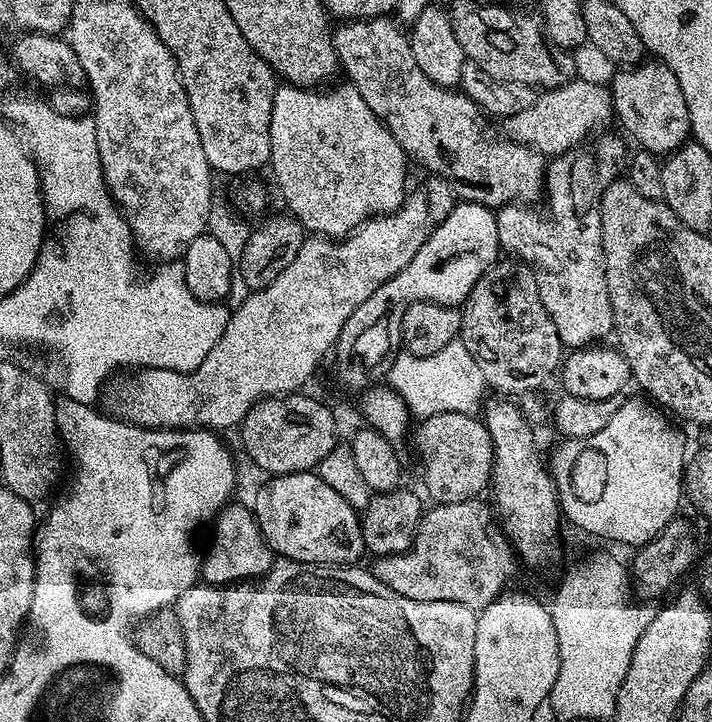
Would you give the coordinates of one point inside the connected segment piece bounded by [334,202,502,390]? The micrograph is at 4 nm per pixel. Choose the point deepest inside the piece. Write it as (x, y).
(457, 252)

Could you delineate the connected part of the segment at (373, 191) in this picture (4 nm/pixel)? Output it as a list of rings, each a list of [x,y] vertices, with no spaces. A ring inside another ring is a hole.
[[[341,82],[337,88],[331,88],[329,87],[327,90],[295,88],[292,84],[285,83],[281,83],[277,87],[274,94],[274,110],[270,118],[270,154],[272,155],[270,169],[272,168],[272,176],[276,179],[277,186],[280,187],[280,196],[284,199],[285,206],[288,207],[285,209],[300,221],[305,230],[309,233],[329,238],[343,238],[355,232],[364,221],[370,220],[374,216],[386,216],[389,212],[400,208],[406,195],[404,183],[408,180],[410,161],[405,156],[402,146],[398,146],[394,134],[390,134],[390,130],[384,125],[384,121],[374,114],[374,110],[370,110],[370,106],[366,106],[366,101],[362,99],[362,94],[358,94],[358,90],[353,84]]]

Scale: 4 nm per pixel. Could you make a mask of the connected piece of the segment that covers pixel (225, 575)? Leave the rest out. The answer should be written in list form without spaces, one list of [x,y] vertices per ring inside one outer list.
[[[236,503],[225,504],[211,525],[212,541],[208,544],[208,553],[203,553],[200,565],[200,574],[205,584],[235,584],[241,580],[259,578],[272,569],[274,553],[260,533],[255,511]]]

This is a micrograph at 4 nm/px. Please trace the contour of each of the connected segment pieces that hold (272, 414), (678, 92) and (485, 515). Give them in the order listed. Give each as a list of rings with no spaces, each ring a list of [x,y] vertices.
[[[305,394],[270,396],[258,401],[239,424],[240,444],[244,452],[269,477],[285,476],[295,472],[310,472],[319,469],[320,463],[338,444],[336,416],[320,400]]]
[[[641,62],[624,66],[610,83],[612,111],[615,119],[624,123],[624,128],[637,140],[639,147],[653,154],[671,154],[689,139],[692,131],[690,114],[682,86],[670,70],[659,62]]]
[[[477,498],[453,504],[436,504],[420,517],[420,525],[416,527],[416,539],[407,552],[400,556],[378,556],[370,564],[372,575],[378,577],[383,584],[390,586],[398,594],[406,598],[414,598],[418,602],[458,602],[462,606],[479,610],[505,595],[508,583],[516,572],[518,557],[501,525],[492,521],[494,512],[491,507]]]

